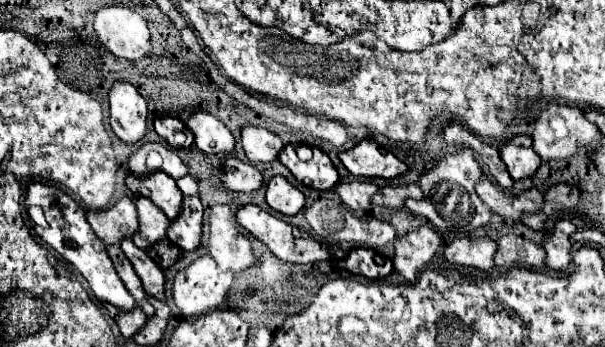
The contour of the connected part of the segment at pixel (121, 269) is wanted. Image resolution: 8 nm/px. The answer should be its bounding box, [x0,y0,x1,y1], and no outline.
[108,246,154,318]

